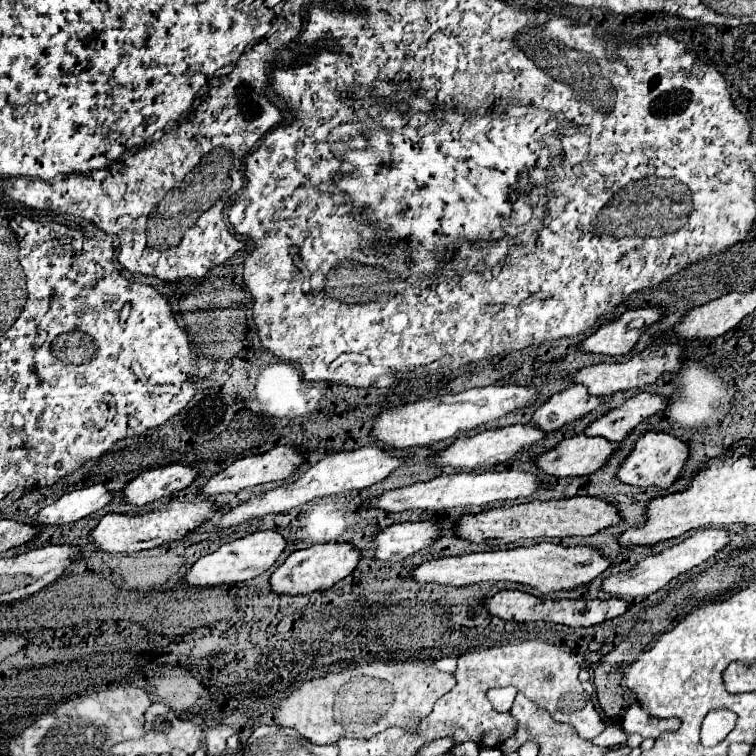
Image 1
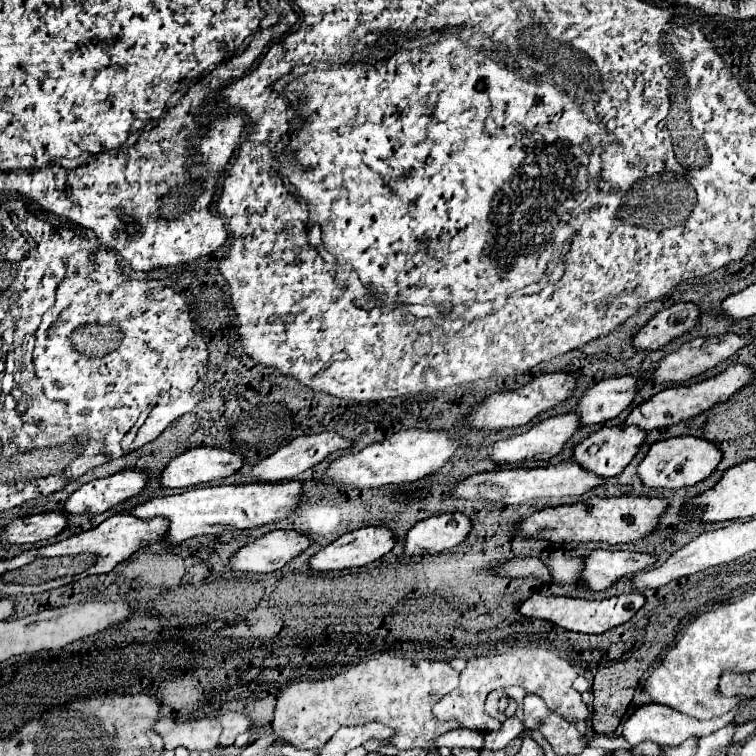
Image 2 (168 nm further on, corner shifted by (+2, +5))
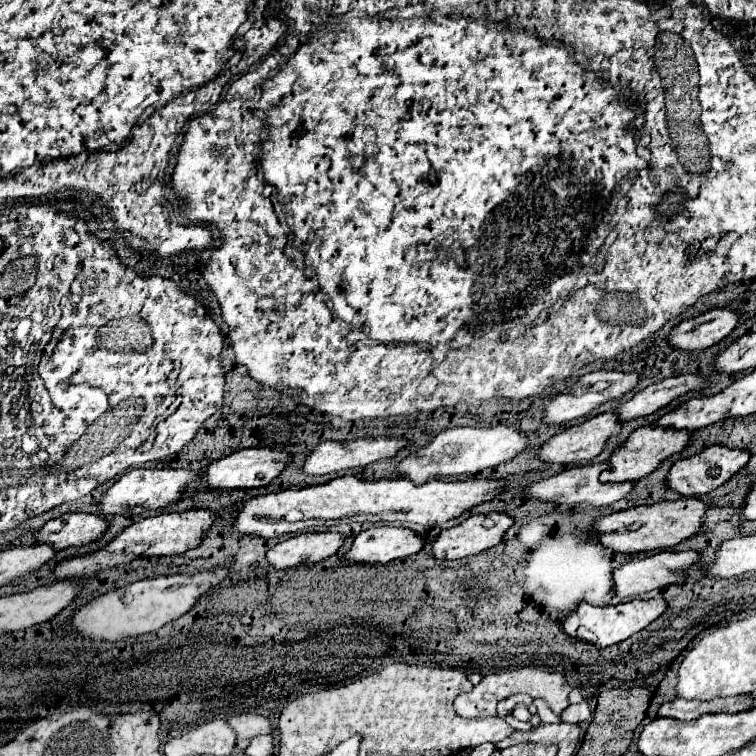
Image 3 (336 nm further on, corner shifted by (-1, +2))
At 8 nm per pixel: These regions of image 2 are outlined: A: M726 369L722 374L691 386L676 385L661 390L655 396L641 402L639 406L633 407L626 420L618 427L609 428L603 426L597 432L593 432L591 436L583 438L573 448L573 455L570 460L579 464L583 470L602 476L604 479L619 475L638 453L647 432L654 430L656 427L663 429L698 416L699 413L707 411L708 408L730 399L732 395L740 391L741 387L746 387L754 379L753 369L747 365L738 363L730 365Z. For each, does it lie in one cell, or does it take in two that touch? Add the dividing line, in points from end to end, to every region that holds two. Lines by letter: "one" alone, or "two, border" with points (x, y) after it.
A: two, border (618, 427), (624, 428), (634, 425), (645, 433)

